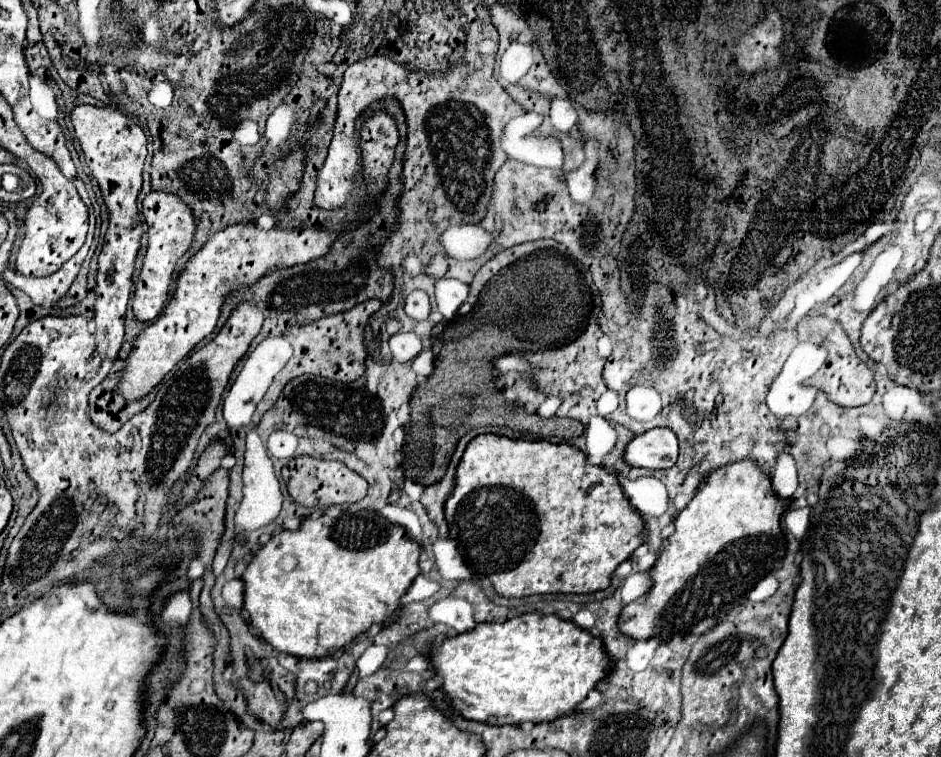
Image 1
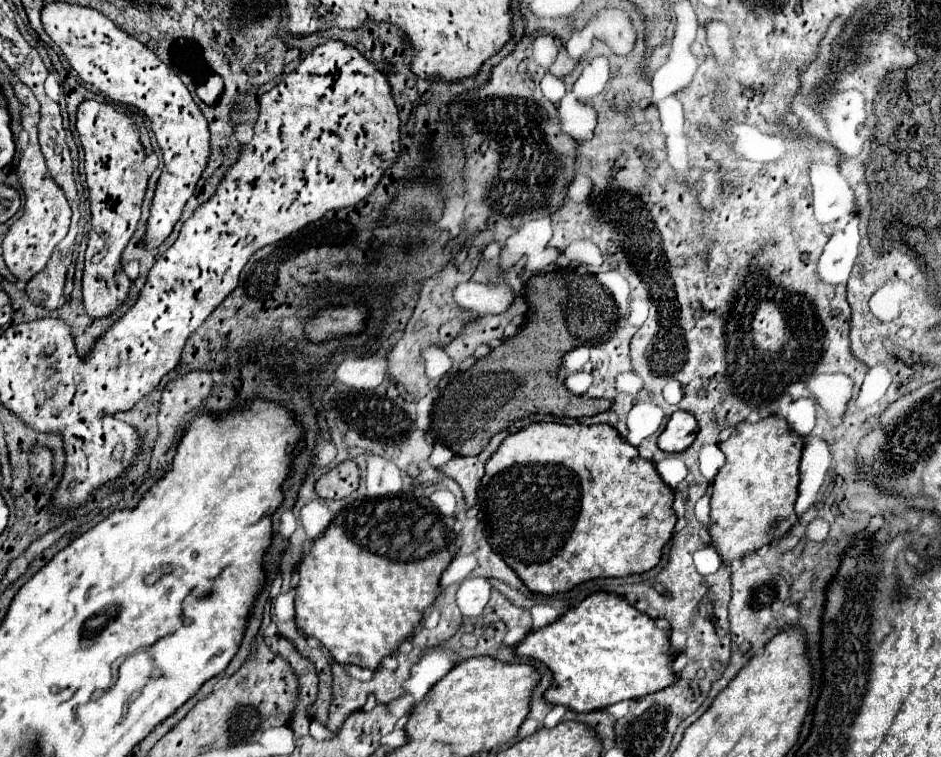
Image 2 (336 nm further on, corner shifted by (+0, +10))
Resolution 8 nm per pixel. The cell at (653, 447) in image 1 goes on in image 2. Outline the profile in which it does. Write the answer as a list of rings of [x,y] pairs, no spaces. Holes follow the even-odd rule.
[[[676,411],[670,417],[662,435],[658,437],[658,447],[662,451],[668,451],[668,453],[684,451],[694,443],[696,433],[698,433],[696,417],[688,411]]]

